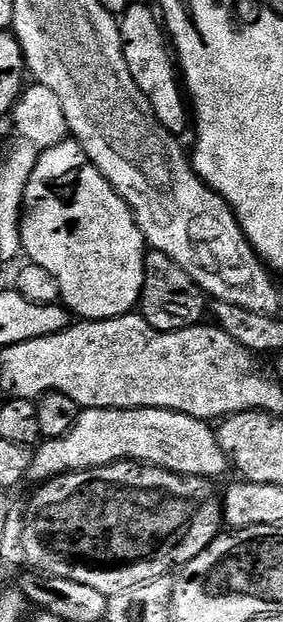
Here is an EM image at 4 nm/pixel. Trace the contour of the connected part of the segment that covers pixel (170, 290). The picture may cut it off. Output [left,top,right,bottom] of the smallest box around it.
[138,249,209,333]

